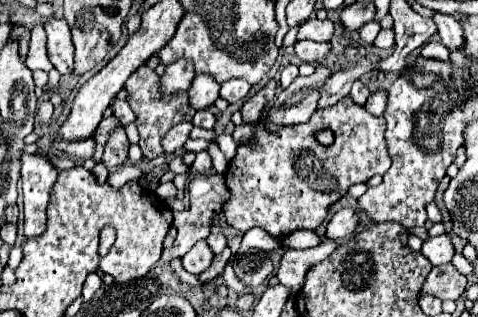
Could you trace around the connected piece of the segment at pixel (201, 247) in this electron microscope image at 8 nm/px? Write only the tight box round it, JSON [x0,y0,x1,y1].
[181,240,213,274]

